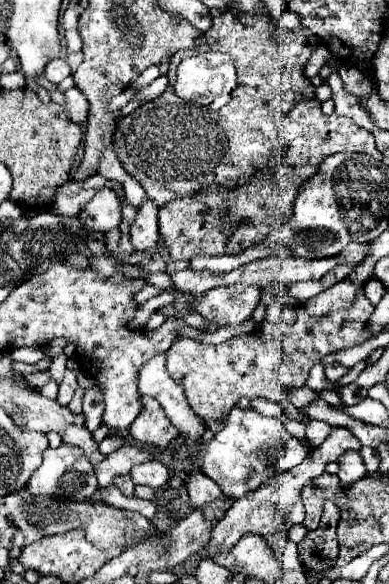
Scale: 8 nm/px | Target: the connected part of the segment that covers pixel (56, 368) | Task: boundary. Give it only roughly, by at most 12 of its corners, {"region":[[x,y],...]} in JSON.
{"region":[[63,353],[53,359],[49,371],[55,383],[65,375],[67,357]]}

